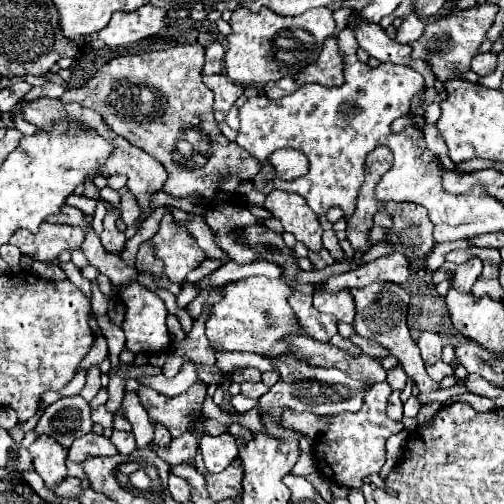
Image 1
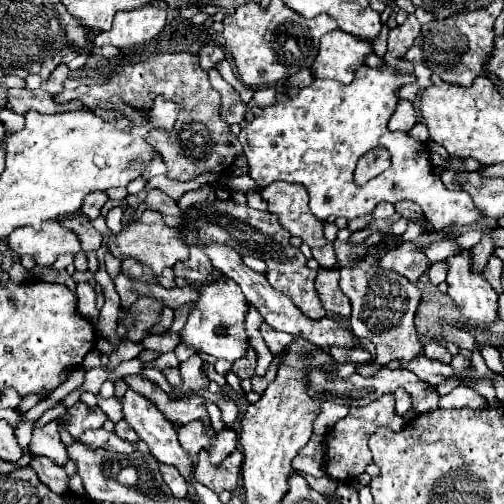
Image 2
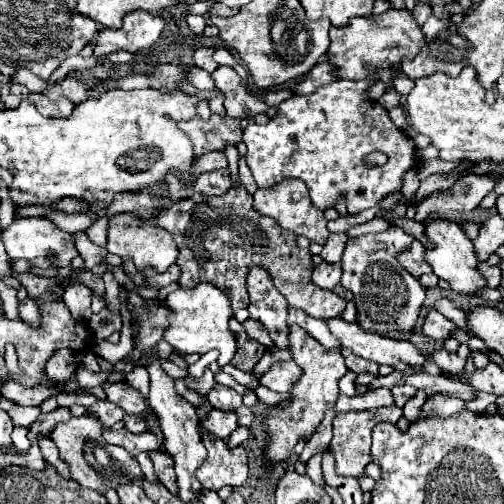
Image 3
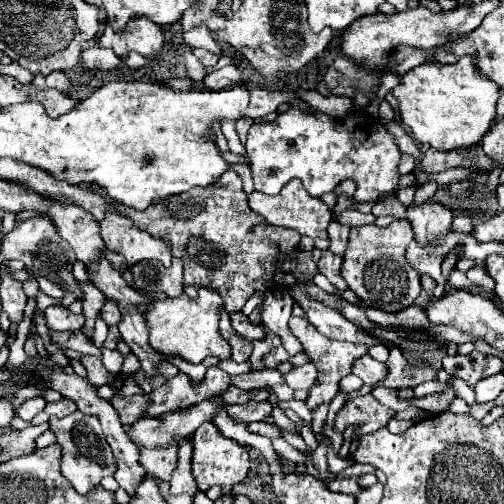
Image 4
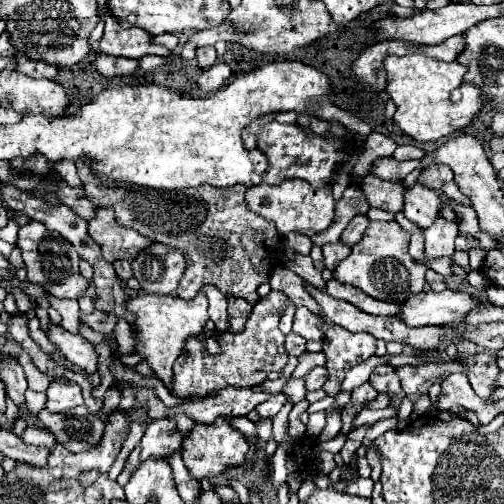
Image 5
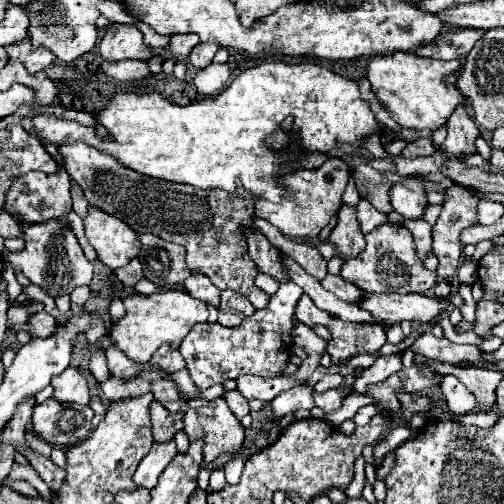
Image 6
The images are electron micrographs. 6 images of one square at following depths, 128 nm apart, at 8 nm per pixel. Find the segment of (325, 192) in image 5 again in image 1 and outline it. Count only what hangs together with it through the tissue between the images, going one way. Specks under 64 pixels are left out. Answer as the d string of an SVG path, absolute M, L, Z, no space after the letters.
M274 190L266 196L264 208L280 218L284 232L294 234L296 240L304 242L308 250L316 252L322 248L324 230L308 204L304 204L302 196L296 196L294 192L290 194L284 190Z

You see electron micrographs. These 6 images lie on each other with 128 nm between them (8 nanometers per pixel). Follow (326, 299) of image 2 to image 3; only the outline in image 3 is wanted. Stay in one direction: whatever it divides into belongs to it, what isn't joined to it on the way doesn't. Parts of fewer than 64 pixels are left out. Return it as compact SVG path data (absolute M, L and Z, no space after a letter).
M322 262L322 264L314 266L314 270L312 270L312 282L314 282L314 284L318 284L320 288L332 290L332 292L336 292L338 296L344 296L346 300L352 300L352 292L348 292L348 290L340 284L340 276L342 276L342 266L340 266L340 264Z

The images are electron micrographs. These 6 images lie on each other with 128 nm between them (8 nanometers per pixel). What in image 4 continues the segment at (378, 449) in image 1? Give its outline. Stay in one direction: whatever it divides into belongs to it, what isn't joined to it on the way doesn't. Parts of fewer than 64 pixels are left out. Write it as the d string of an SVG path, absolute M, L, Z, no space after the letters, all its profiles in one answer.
M364 394L358 398L352 398L344 404L344 408L336 416L336 430L344 432L352 424L360 424L356 434L370 434L378 428L384 428L388 420L394 418L394 412L390 408L384 408L372 394Z

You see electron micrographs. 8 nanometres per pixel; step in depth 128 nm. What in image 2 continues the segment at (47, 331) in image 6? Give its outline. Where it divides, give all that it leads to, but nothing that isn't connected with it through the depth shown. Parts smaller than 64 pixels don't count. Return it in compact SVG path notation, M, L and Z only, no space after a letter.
M128 388L126 394L124 394L122 398L118 398L118 402L120 402L120 406L122 406L122 414L124 414L124 418L126 418L128 424L136 430L136 434L140 436L140 440L144 440L144 442L150 446L154 458L156 458L158 462L164 462L164 464L172 464L172 466L176 466L176 468L180 470L180 474L182 474L184 478L188 478L190 472L192 472L192 466L194 466L194 464L192 464L190 456L180 448L180 442L176 440L178 432L176 432L174 424L172 424L172 422L170 422L170 420L168 420L158 408L156 408L156 404L150 402L146 396L134 392L132 388Z

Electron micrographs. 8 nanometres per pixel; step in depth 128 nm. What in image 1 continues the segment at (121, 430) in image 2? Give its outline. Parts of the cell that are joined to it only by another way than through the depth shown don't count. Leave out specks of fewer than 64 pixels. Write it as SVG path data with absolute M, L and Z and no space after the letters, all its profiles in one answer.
M114 430L114 434L112 434L110 440L116 444L116 448L118 448L120 454L130 454L130 452L136 448L134 434L132 434L132 432L120 432L120 430Z

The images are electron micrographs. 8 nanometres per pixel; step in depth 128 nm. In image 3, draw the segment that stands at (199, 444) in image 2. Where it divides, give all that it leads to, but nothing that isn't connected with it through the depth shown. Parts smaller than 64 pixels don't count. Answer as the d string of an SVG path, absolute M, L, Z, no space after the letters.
M212 410L208 420L200 422L202 428L206 428L216 438L226 440L236 428L238 428L238 416L236 412L224 412L224 410Z

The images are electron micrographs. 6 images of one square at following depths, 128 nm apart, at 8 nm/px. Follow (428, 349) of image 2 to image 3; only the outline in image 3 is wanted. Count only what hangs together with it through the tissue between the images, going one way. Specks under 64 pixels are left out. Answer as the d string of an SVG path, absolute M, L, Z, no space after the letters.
M438 350L432 354L432 360L446 372L452 372L452 374L460 374L466 366L466 360L460 358L458 354L450 354L446 350Z

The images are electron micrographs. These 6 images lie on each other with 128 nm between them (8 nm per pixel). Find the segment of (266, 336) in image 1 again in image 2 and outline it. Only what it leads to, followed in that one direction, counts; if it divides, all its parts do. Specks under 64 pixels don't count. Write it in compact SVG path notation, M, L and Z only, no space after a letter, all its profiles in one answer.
M220 280L210 282L198 288L200 298L194 302L188 314L188 322L180 332L180 342L186 346L192 346L196 350L202 350L218 360L234 362L236 358L244 356L248 346L248 336L244 330L244 316L248 310L248 302L240 290L240 286L234 280Z

